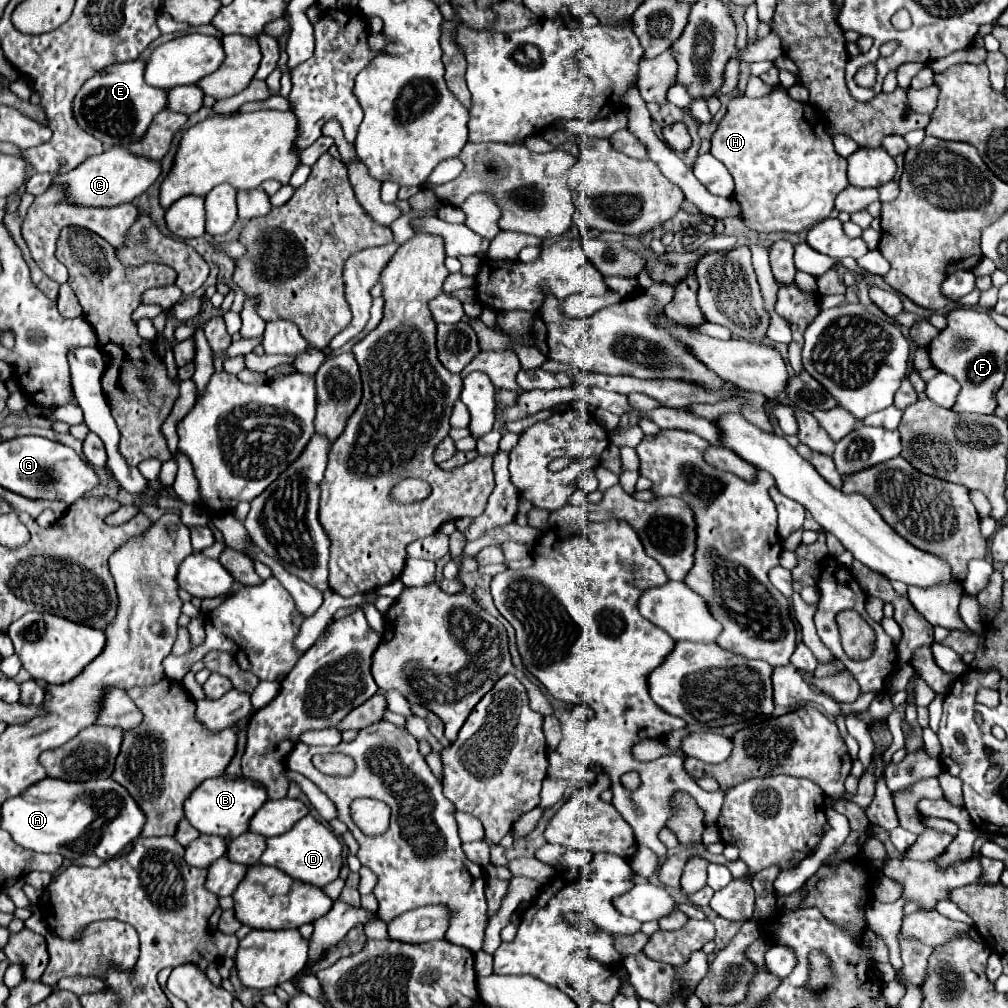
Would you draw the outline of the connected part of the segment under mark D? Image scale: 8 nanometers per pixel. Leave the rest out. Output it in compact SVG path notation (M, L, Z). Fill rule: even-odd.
M307 814L289 832L267 838L267 850L261 856L261 864L275 866L299 882L307 882L317 888L323 888L325 884L337 880L337 876L339 876L341 844L337 840L337 836L325 824L317 822L311 814ZM337 858L339 858L339 862L337 862Z

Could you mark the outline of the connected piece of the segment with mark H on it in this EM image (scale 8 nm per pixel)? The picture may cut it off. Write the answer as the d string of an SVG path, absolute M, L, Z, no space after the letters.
M777 86L761 98L735 96L727 104L727 114L721 118L713 138L711 154L721 160L735 180L733 198L741 208L741 220L755 232L801 232L825 220L833 210L835 196L849 186L845 170L847 160L833 150L827 136L827 122L807 102L793 100L787 88Z

